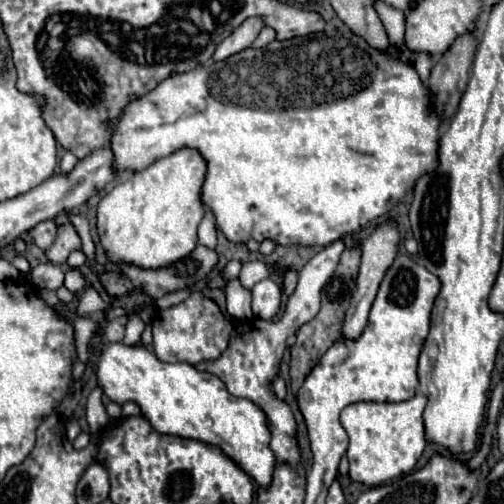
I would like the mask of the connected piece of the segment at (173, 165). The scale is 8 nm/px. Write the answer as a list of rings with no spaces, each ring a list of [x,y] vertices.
[[[183,147],[121,179],[97,207],[97,231],[107,255],[117,263],[131,263],[143,269],[157,269],[187,257],[197,245],[197,227],[205,215],[201,201],[205,175],[207,161],[203,155],[197,149]]]

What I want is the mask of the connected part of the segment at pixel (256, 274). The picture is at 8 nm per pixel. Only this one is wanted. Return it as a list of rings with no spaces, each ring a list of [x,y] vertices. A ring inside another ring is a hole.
[[[251,261],[251,263],[243,263],[243,269],[241,269],[241,275],[239,275],[239,281],[251,289],[257,281],[269,277],[269,271],[271,265],[265,263],[265,261]]]

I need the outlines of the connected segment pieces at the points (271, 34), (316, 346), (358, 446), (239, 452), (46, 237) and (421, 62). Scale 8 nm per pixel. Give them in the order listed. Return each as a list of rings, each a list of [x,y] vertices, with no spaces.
[[[263,27],[263,31],[259,33],[259,37],[255,39],[255,43],[253,43],[253,47],[255,47],[255,49],[261,49],[261,47],[265,47],[265,45],[269,45],[271,41],[275,41],[275,31],[273,31],[271,27]]]
[[[359,247],[343,251],[343,257],[339,261],[339,267],[337,267],[335,275],[323,287],[321,311],[317,313],[317,317],[313,321],[309,321],[307,325],[303,325],[297,331],[297,343],[291,349],[291,351],[295,351],[293,355],[297,355],[297,357],[291,357],[291,363],[289,363],[289,375],[291,375],[293,393],[297,393],[297,389],[303,385],[303,381],[311,373],[311,369],[321,361],[323,353],[337,341],[339,329],[341,329],[341,323],[343,323],[343,317],[345,317],[345,311],[347,311],[347,305],[349,305],[349,299],[351,299],[351,291],[353,291],[353,285],[355,285],[355,277],[357,277],[357,271],[359,271],[359,261],[361,261],[361,249]]]
[[[417,393],[401,403],[359,401],[347,405],[341,411],[341,425],[349,435],[347,459],[349,459],[349,475],[353,481],[373,487],[415,469],[417,459],[425,449],[423,441],[425,403],[427,397],[423,393]]]
[[[129,314],[124,343],[105,343],[101,347],[97,359],[97,385],[103,393],[119,405],[127,401],[137,403],[159,433],[221,447],[225,455],[229,455],[259,485],[267,485],[267,481],[271,481],[271,469],[275,469],[275,455],[269,447],[271,433],[263,411],[247,399],[233,397],[213,373],[201,373],[189,363],[159,361],[153,351],[136,345],[144,329],[145,323],[140,317]]]
[[[43,221],[43,223],[35,225],[35,227],[29,231],[29,237],[31,237],[31,241],[33,241],[37,247],[41,247],[43,251],[47,251],[47,249],[53,245],[53,241],[55,241],[55,233],[57,233],[55,223],[53,223],[53,221]]]
[[[417,53],[417,57],[415,57],[415,69],[417,69],[421,81],[429,79],[431,67],[433,67],[433,57],[429,53]]]

